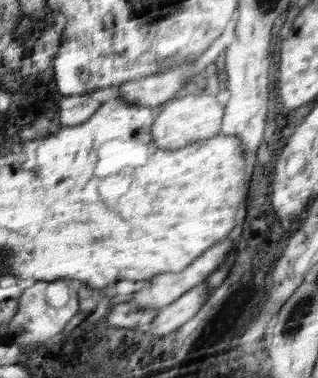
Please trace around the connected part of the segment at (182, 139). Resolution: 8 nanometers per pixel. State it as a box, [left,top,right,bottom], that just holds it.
[152,94,225,150]

